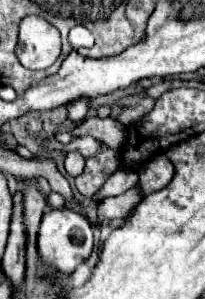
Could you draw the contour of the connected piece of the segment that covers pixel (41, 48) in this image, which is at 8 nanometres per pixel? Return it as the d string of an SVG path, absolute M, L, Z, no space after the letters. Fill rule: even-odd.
M24 17L18 37L16 57L26 61L32 71L48 69L60 55L60 33L42 17Z

